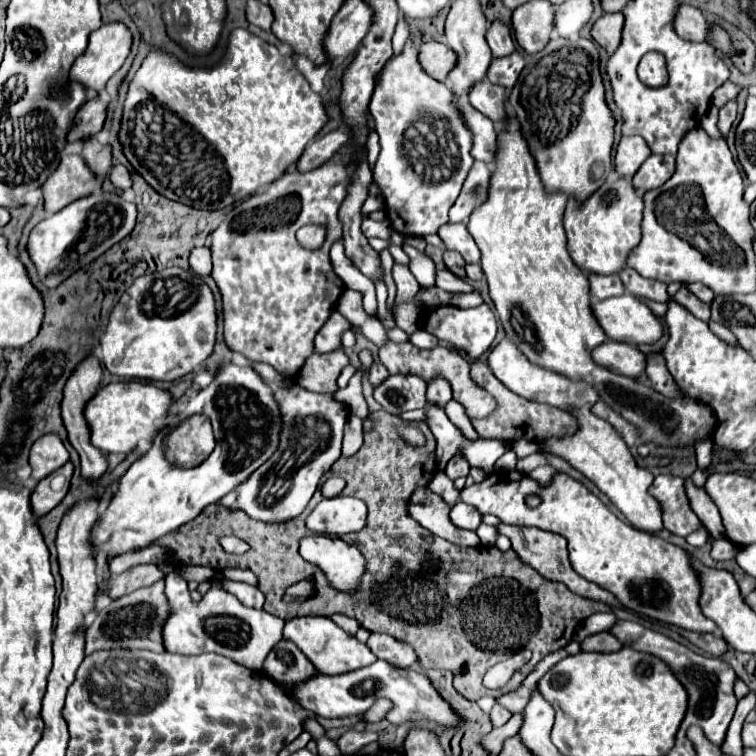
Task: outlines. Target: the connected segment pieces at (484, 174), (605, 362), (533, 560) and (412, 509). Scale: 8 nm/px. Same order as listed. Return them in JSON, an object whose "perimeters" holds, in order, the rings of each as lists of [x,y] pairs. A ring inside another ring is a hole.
{"perimeters":[[[[475,161],[471,167],[471,173],[467,175],[467,181],[463,183],[463,189],[455,205],[449,211],[449,221],[461,223],[469,219],[471,209],[481,205],[481,201],[487,197],[489,177],[491,177],[491,169],[483,161]]],[[[607,339],[603,345],[591,351],[591,359],[613,373],[627,375],[633,379],[645,373],[645,355],[637,347],[621,341]]],[[[500,523],[497,526],[497,532],[500,535],[505,535],[511,539],[511,548],[515,549],[515,553],[519,557],[523,557],[523,561],[527,565],[531,565],[533,569],[537,569],[543,577],[551,579],[551,581],[559,581],[559,583],[565,583],[573,593],[581,595],[581,597],[587,597],[587,599],[593,599],[593,601],[603,601],[611,607],[621,607],[617,597],[609,591],[605,591],[603,587],[583,579],[581,575],[577,575],[573,569],[571,569],[571,563],[569,563],[569,557],[567,557],[567,541],[565,537],[557,535],[557,533],[547,533],[547,531],[541,531],[541,529],[535,529],[535,527],[524,527],[517,525],[509,525]]],[[[419,487],[409,501],[409,515],[429,529],[431,533],[463,547],[475,547],[479,545],[479,537],[475,531],[465,531],[455,525],[451,525],[451,519],[447,517],[449,505],[435,493],[431,493],[427,487]]]]}

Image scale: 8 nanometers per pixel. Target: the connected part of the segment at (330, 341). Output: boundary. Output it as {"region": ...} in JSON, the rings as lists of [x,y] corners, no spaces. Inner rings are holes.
{"region":[[[333,309],[329,319],[319,329],[319,333],[314,339],[314,352],[318,354],[329,353],[342,347],[341,333],[343,333],[343,329],[349,329],[349,327],[351,327],[351,323],[337,309]]]}

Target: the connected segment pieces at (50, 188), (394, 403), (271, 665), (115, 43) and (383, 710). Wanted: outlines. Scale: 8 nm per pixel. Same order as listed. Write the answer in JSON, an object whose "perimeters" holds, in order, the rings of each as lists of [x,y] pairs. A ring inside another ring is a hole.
{"perimeters":[[[[67,155],[61,159],[55,173],[43,183],[45,213],[53,215],[69,203],[87,197],[101,187],[101,181],[89,171],[81,155]]],[[[389,375],[381,385],[377,385],[373,397],[391,415],[399,415],[411,409],[423,409],[427,383],[415,375]]],[[[281,639],[265,657],[263,671],[281,683],[297,683],[313,677],[317,671],[311,661],[295,647],[295,643]]],[[[111,23],[111,25],[103,25],[101,29],[97,29],[95,33],[91,33],[89,37],[89,45],[85,49],[85,53],[81,57],[75,59],[75,63],[71,65],[69,71],[69,81],[77,81],[85,87],[87,93],[101,93],[105,83],[111,79],[111,75],[123,65],[123,61],[127,59],[131,49],[131,33],[123,23]]],[[[379,699],[367,713],[365,713],[365,721],[381,721],[385,715],[387,715],[387,711],[391,709],[391,701],[387,701],[387,699]]]]}

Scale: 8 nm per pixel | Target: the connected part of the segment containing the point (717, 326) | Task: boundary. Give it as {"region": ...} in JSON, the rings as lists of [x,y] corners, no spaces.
{"region":[[[712,320],[709,321],[710,330],[721,340],[730,345],[738,345],[737,339],[730,329],[722,323],[717,323]]]}

